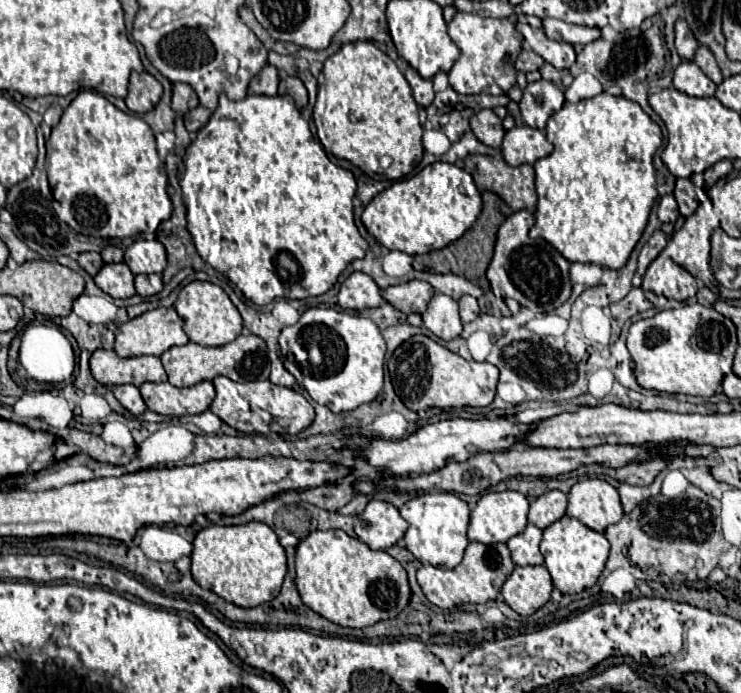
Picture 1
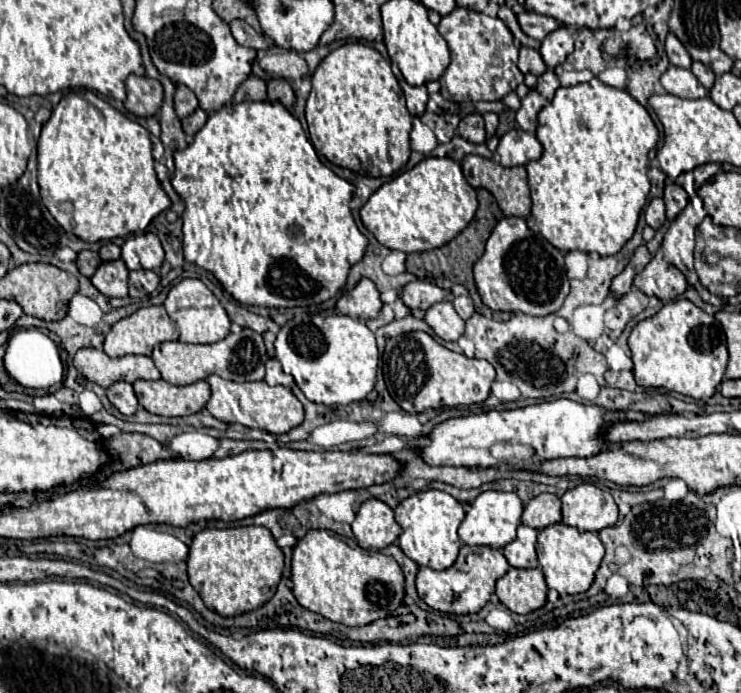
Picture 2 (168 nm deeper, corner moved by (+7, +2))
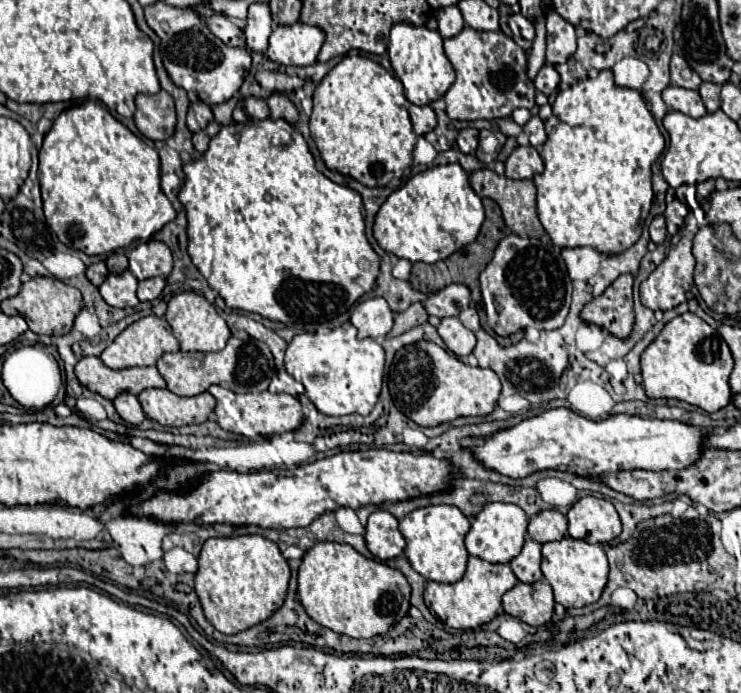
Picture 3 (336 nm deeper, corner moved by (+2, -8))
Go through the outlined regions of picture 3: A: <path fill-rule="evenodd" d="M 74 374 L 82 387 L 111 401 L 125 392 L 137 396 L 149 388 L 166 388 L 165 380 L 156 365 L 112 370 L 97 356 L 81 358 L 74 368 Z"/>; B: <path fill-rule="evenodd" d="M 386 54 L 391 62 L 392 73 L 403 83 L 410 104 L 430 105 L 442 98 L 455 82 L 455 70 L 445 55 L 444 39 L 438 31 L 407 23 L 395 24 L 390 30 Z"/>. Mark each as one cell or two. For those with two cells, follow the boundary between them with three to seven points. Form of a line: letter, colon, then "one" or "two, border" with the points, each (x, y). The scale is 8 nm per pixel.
A: one
B: one

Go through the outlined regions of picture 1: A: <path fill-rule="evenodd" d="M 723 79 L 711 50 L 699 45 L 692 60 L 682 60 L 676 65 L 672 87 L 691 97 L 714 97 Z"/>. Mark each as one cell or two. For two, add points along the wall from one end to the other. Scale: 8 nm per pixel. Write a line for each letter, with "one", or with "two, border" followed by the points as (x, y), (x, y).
A: two, border (691, 61), (704, 73), (716, 85)

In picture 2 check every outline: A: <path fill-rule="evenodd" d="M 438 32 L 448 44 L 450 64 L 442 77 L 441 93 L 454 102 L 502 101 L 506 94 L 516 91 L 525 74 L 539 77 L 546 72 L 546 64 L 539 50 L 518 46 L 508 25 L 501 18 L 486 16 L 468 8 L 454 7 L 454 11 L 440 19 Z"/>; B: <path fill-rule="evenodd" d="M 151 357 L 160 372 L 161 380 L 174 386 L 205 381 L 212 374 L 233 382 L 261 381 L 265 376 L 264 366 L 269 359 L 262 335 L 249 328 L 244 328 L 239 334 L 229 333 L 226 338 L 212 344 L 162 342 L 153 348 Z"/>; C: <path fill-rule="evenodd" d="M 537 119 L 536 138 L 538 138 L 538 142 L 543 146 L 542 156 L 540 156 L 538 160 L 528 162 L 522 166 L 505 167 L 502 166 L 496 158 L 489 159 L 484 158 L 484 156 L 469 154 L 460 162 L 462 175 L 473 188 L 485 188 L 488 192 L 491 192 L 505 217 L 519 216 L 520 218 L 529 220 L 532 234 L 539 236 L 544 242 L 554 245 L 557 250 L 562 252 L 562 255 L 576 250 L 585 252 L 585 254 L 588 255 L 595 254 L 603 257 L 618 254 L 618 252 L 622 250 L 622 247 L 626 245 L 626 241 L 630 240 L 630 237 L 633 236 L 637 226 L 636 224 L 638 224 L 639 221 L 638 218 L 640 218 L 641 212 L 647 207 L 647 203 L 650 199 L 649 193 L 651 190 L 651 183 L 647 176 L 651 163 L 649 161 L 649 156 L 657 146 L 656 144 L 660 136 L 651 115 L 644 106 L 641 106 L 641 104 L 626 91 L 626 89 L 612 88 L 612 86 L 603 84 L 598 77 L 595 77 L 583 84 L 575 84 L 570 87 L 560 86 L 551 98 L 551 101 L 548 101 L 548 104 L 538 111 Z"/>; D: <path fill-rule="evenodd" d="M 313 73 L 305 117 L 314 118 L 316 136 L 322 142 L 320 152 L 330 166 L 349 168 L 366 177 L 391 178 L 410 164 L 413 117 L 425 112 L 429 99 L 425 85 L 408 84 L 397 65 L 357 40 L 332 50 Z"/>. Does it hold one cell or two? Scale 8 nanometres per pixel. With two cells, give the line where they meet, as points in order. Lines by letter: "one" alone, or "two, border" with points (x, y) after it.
A: two, border (519, 46), (516, 65), (524, 75)
B: one
C: two, border (525, 165), (531, 202), (529, 219)
D: two, border (392, 64), (392, 72), (402, 90), (405, 106), (412, 117)

